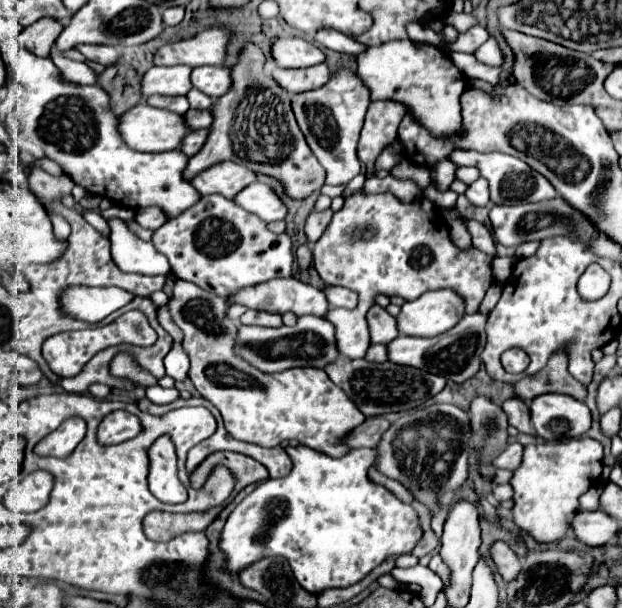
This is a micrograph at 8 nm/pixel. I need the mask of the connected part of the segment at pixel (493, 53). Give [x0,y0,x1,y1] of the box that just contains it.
[473,39,503,67]

